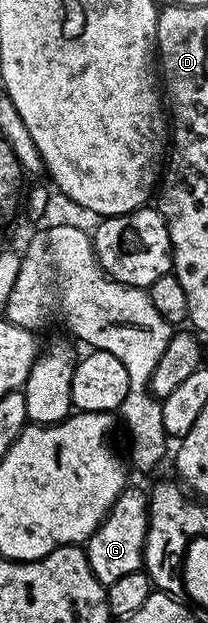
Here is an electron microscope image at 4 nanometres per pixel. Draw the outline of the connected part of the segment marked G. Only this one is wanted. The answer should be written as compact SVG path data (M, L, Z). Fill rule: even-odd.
M127 486L115 498L105 520L89 535L83 547L85 557L101 584L108 585L127 574L142 571L145 562L145 543L149 529L149 497L143 491Z

